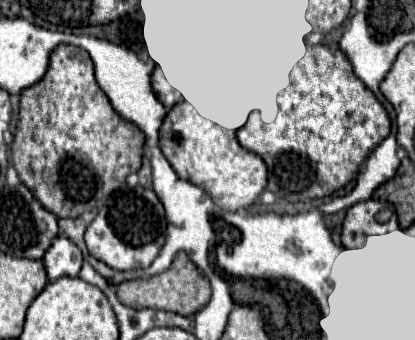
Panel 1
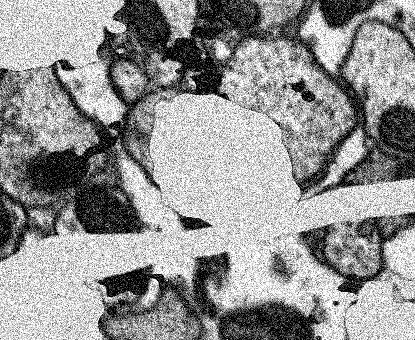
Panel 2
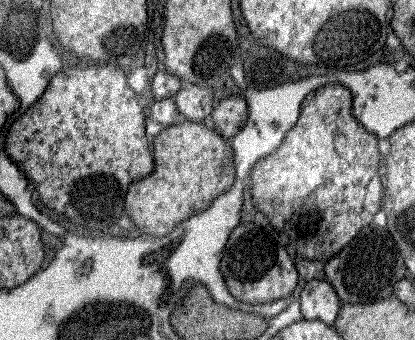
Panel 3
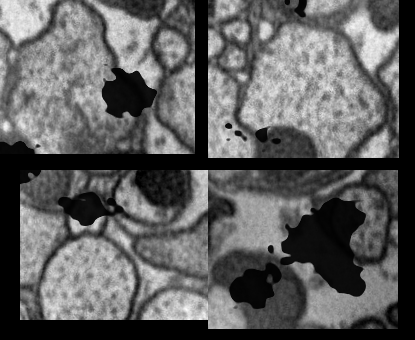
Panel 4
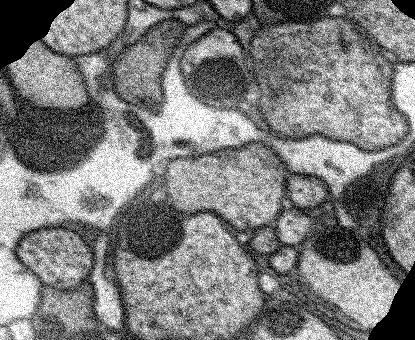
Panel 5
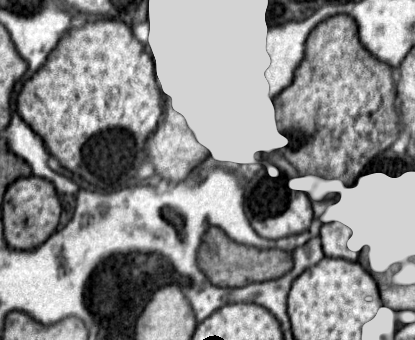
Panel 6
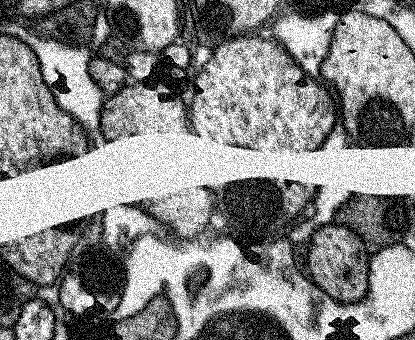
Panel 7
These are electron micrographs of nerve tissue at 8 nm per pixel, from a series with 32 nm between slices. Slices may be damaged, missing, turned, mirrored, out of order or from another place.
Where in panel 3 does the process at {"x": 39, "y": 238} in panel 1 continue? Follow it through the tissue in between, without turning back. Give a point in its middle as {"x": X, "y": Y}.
{"x": 365, "y": 271}

